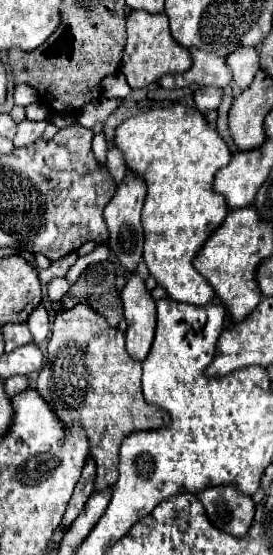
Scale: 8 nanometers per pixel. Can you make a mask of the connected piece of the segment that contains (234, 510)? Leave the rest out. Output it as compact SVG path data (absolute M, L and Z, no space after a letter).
M229 485L213 487L201 491L197 495L203 503L209 521L223 533L229 533L233 537L245 537L255 513L255 503L251 497L239 495L237 489Z

